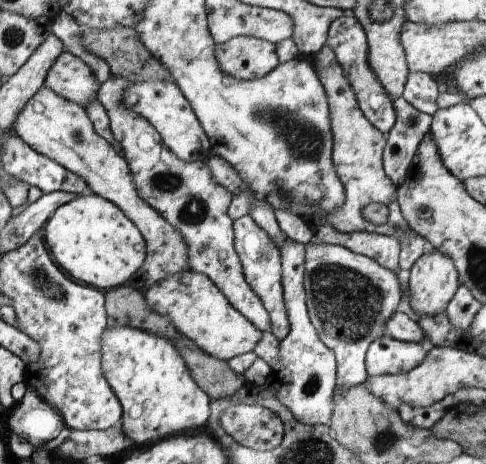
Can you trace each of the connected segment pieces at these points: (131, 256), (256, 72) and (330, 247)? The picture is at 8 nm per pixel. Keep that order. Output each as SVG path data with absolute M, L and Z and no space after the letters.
M94 193L82 194L57 208L43 229L58 264L75 281L100 290L126 285L147 255L142 233L121 207Z
M244 35L216 44L216 58L223 71L244 80L265 77L281 64L273 42Z
M312 240L305 246L305 273L303 285L305 301L310 320L316 327L322 342L334 351L337 360L336 386L338 389L349 389L361 385L367 380L365 369L365 354L368 347L384 332L386 321L399 309L399 302L403 292L394 271L383 267L379 262L369 256L361 255L346 247L330 243L314 242Z

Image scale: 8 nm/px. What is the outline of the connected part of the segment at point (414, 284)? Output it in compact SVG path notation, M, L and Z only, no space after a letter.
M428 247L427 251L414 262L409 277L409 300L412 316L435 315L446 311L447 304L458 290L459 274L454 261L438 249Z

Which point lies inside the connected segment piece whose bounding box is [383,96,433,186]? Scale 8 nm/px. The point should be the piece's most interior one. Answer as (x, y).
(411, 125)

